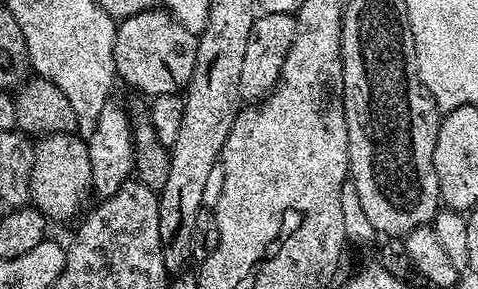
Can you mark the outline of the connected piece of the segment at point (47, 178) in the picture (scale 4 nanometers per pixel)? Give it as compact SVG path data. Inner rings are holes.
M49 133L40 136L34 146L30 204L40 209L52 222L67 221L78 211L83 196L89 193L91 164L87 142L75 133Z

